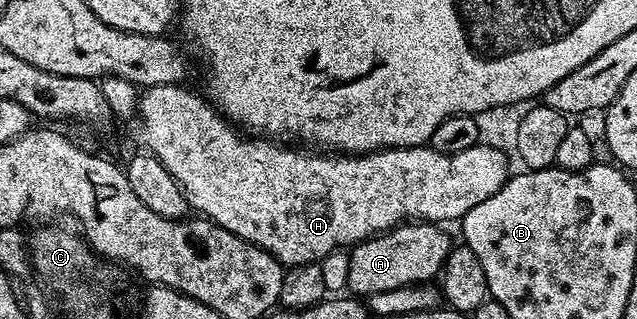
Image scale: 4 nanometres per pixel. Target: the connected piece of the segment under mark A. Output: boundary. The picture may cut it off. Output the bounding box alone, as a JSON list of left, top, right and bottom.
[347,221,453,297]

